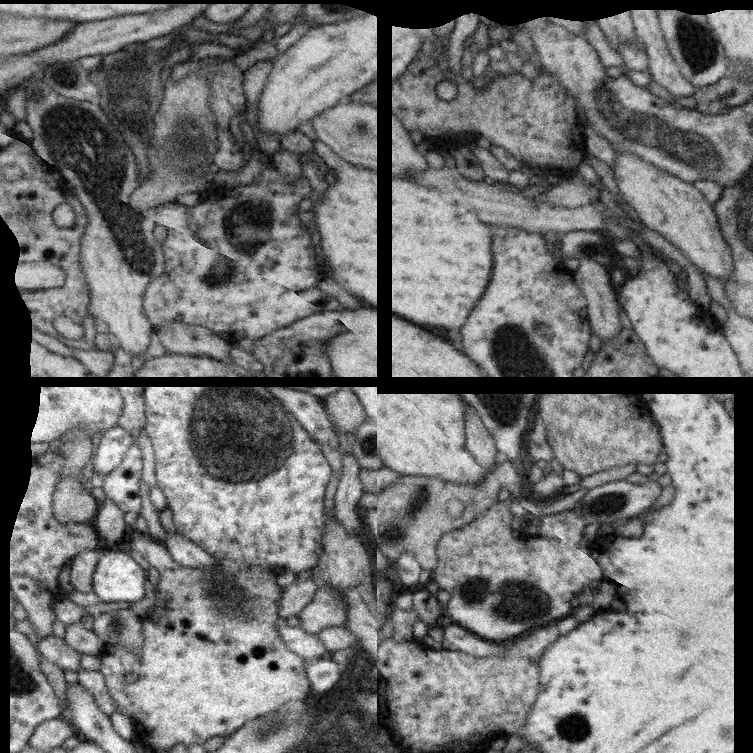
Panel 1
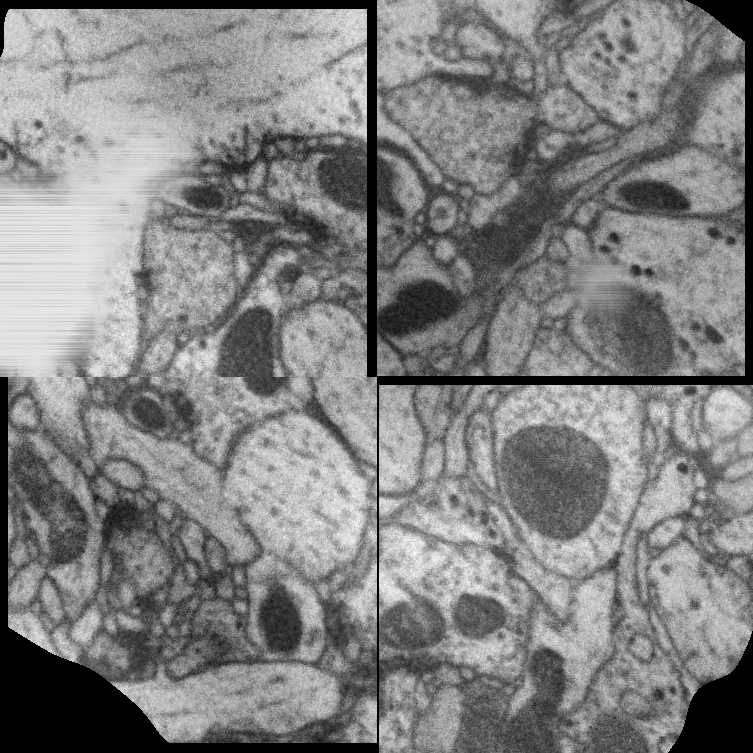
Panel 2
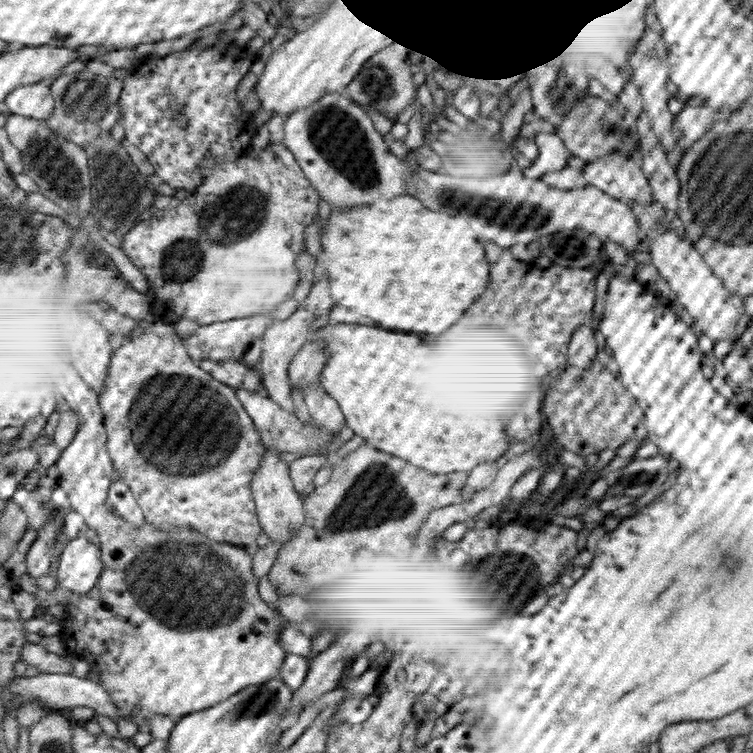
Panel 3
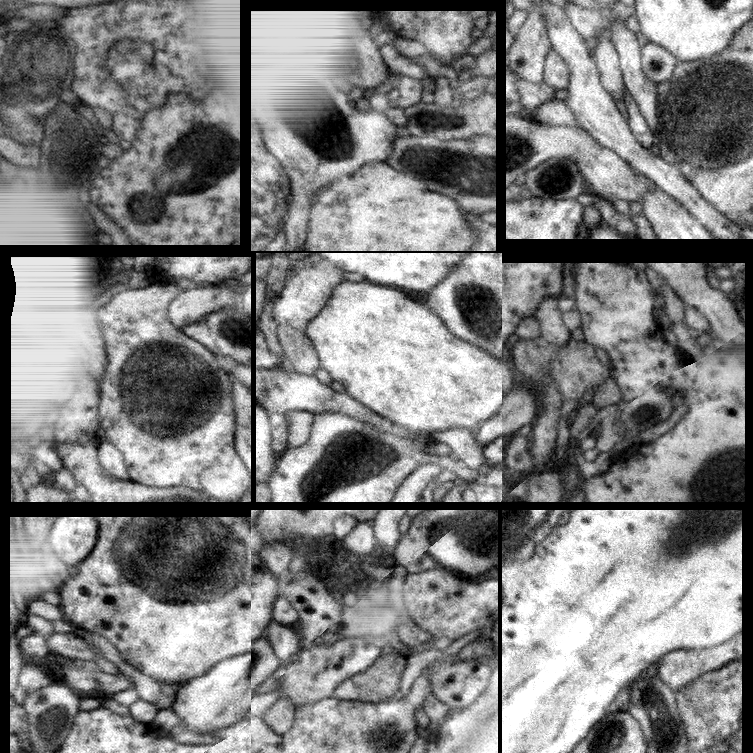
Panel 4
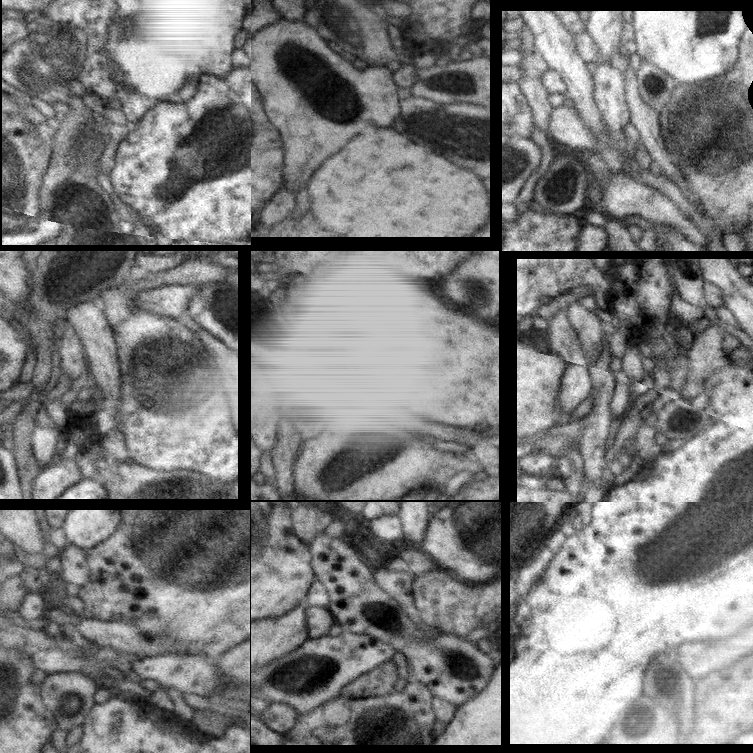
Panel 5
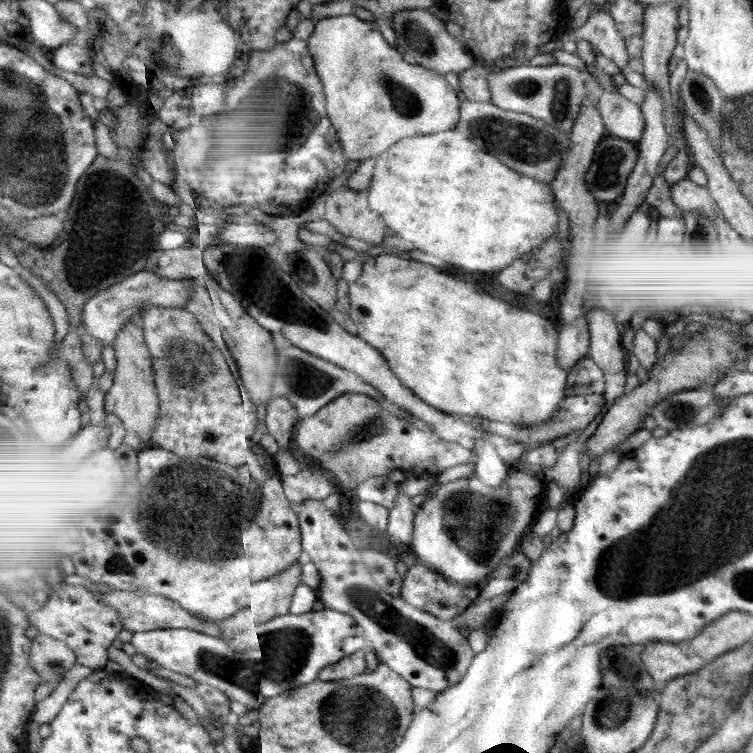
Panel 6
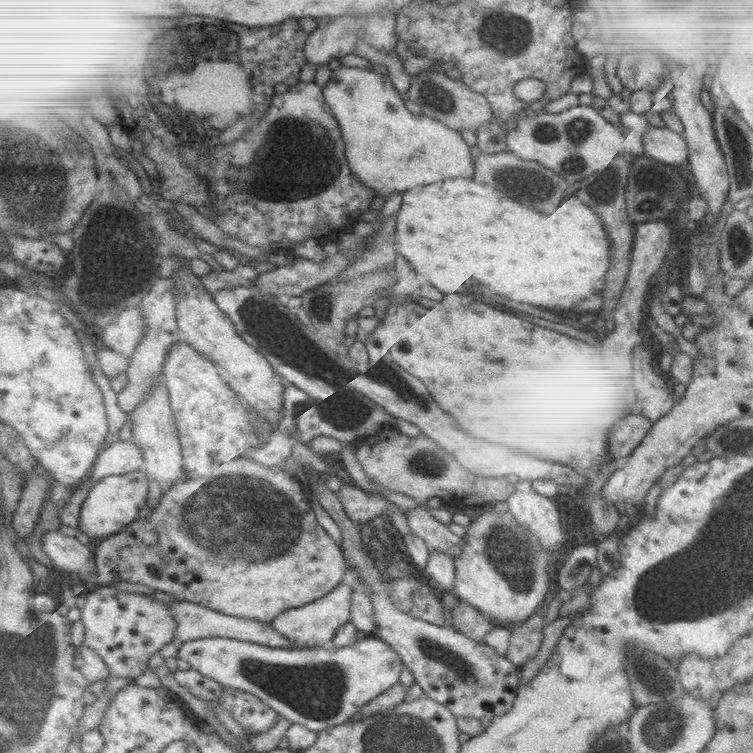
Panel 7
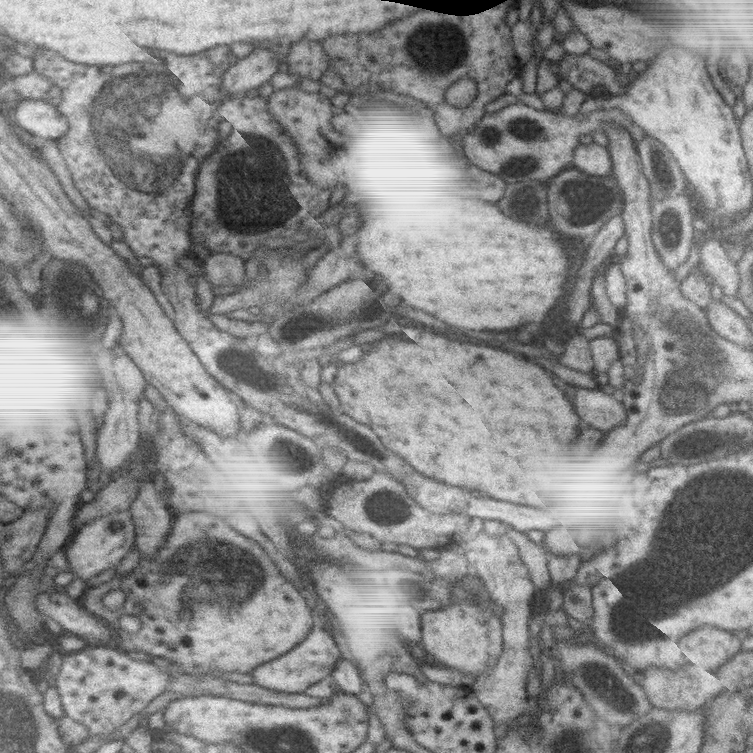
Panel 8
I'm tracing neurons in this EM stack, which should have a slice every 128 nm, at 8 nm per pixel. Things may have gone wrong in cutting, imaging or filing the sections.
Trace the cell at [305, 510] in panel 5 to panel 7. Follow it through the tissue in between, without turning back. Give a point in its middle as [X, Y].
[361, 506]

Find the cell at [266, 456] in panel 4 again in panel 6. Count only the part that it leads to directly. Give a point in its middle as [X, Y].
[259, 361]

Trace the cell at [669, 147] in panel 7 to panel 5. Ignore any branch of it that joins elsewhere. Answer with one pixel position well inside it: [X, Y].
[565, 126]

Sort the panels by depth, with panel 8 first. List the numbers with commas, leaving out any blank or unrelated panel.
8, 7, 6, 5, 4, 3, 2, 1

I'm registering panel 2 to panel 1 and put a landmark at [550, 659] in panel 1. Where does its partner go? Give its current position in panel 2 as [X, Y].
[357, 122]

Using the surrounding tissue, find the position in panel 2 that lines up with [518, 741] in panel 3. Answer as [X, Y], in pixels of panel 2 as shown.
[426, 22]

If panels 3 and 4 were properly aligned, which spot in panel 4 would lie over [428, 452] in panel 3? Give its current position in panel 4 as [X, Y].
[408, 405]

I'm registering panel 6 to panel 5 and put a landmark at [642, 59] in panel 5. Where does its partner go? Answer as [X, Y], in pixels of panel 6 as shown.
[689, 53]

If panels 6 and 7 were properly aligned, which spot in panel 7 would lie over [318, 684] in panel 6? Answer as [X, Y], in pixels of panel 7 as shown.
[359, 714]

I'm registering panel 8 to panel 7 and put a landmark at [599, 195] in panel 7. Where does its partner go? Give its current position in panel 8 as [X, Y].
[520, 212]

